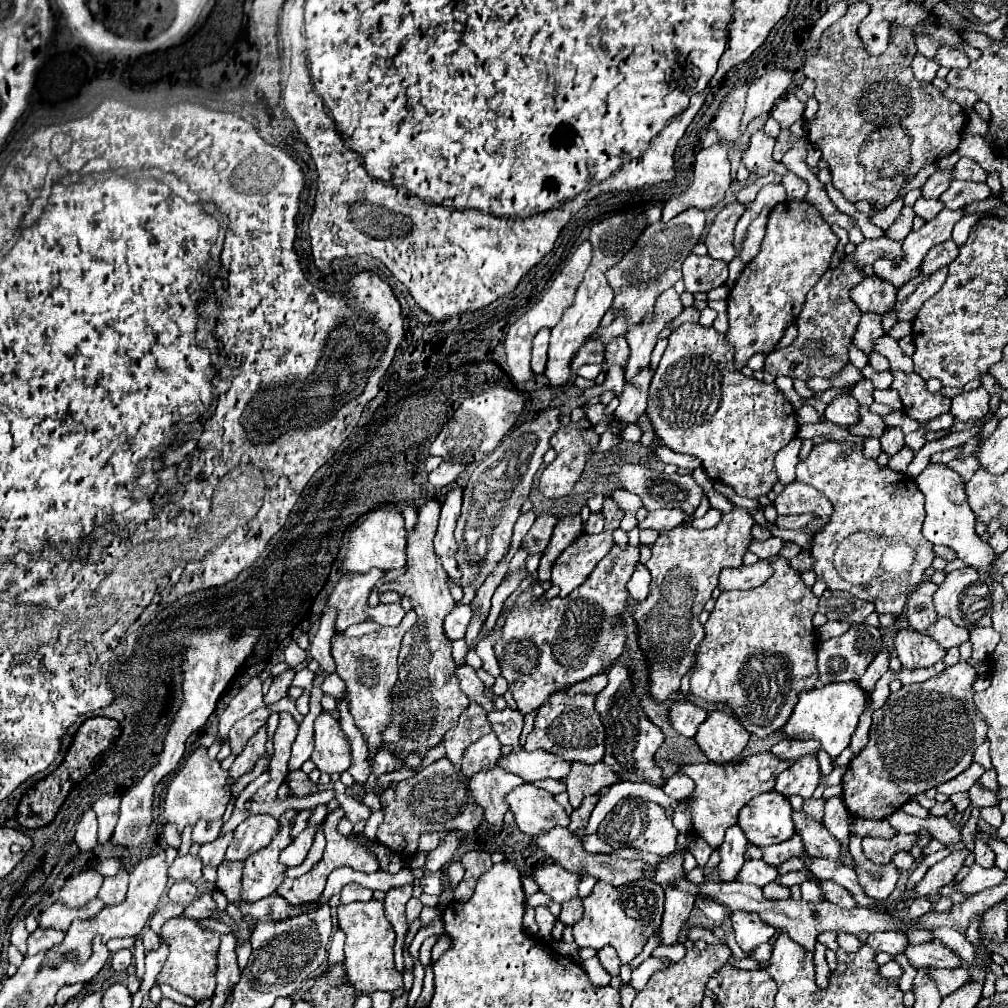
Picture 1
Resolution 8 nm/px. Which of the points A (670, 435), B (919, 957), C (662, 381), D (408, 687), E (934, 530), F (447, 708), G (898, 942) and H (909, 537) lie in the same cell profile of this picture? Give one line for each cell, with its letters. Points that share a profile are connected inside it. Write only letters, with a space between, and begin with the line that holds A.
A C
B
D F
E
G
H

